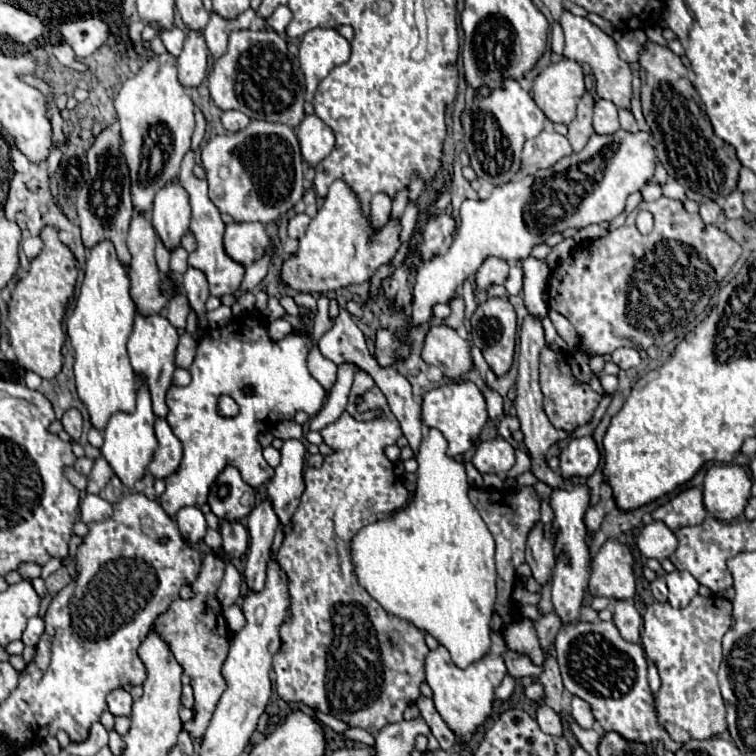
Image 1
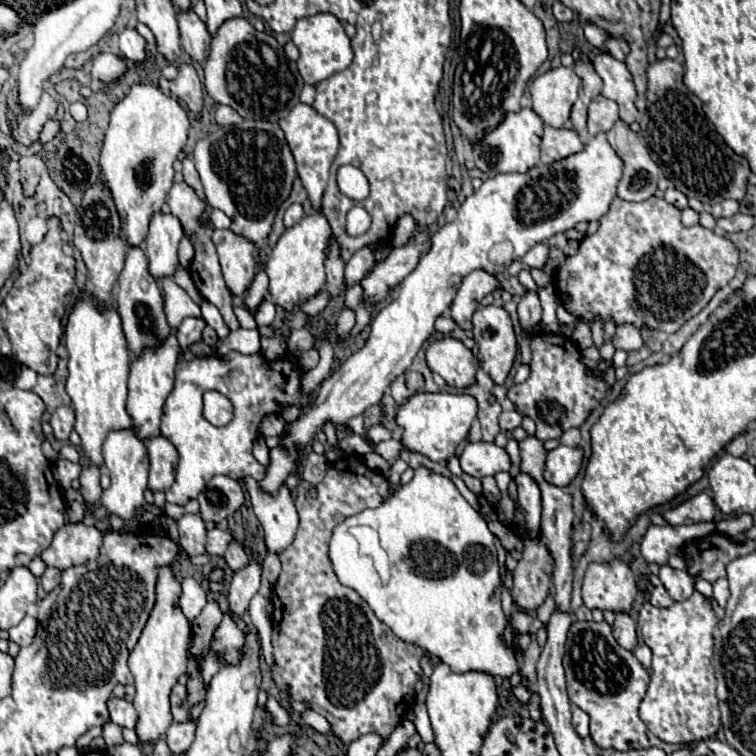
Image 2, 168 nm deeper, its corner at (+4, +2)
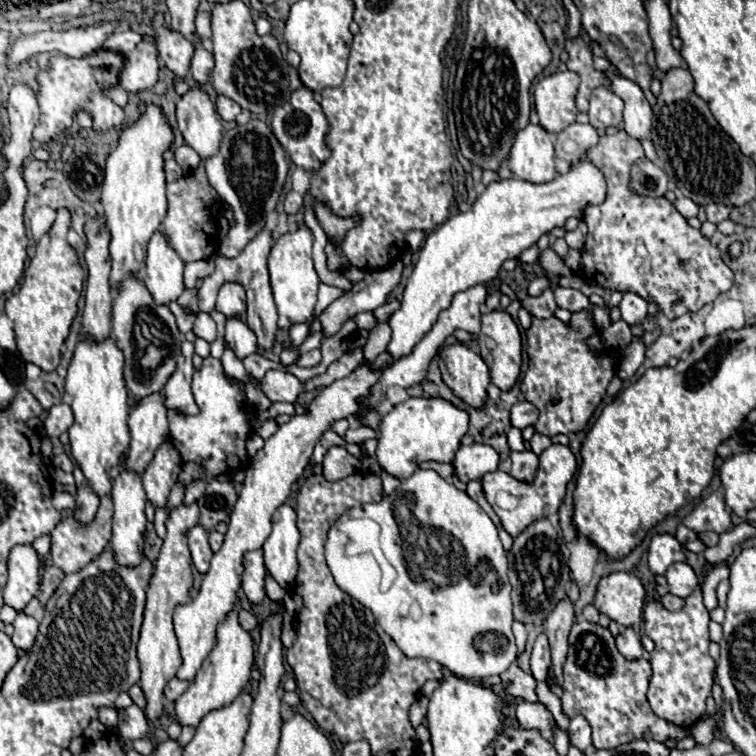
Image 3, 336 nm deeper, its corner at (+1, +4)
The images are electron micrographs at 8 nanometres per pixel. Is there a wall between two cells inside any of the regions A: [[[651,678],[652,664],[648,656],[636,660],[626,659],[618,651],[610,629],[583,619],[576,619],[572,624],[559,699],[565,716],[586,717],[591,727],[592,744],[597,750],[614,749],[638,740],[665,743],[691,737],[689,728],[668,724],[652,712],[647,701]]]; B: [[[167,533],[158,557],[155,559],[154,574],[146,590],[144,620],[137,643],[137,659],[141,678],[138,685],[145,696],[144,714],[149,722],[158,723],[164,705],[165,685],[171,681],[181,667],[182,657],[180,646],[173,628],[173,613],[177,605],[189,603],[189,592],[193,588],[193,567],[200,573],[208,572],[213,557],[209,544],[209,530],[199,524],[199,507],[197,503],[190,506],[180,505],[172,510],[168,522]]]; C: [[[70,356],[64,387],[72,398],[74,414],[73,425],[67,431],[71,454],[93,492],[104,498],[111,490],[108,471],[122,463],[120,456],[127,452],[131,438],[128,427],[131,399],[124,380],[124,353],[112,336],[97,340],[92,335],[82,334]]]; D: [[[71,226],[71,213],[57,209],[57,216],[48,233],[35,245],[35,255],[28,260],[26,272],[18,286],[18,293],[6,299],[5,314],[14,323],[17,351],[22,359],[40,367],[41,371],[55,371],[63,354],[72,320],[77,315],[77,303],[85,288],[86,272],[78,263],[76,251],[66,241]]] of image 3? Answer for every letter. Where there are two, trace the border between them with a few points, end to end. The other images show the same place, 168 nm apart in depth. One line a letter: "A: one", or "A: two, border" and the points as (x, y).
A: one
B: two, border (198, 524), (192, 526), (187, 531), (186, 536), (193, 566)
C: one
D: one

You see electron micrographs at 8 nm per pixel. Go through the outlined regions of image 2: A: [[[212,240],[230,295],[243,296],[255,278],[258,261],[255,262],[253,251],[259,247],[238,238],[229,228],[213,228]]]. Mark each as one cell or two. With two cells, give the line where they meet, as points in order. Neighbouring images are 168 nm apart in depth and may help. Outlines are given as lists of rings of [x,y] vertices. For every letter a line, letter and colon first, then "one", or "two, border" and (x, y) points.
A: one

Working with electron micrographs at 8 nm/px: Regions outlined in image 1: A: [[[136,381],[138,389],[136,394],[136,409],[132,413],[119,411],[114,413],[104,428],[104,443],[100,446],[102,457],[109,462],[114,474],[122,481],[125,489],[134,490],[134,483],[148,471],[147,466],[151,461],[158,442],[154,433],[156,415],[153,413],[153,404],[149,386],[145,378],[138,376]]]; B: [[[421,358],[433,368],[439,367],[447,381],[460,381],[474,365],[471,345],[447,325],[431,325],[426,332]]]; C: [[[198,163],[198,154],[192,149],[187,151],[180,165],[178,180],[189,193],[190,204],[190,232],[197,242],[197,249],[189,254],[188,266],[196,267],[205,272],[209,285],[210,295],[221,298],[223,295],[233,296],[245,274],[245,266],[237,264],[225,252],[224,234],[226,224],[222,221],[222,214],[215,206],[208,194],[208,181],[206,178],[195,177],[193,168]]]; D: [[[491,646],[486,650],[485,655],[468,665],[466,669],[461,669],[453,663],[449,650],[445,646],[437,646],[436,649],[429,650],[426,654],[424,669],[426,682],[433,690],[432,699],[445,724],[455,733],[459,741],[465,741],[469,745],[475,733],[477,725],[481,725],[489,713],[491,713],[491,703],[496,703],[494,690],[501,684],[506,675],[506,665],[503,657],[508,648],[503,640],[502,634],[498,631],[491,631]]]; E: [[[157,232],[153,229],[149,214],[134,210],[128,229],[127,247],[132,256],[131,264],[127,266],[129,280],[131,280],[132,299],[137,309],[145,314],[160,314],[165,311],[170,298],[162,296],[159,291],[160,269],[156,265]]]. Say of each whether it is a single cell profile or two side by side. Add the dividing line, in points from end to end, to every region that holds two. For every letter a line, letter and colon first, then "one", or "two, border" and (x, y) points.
A: one
B: one
C: one
D: one
E: one

